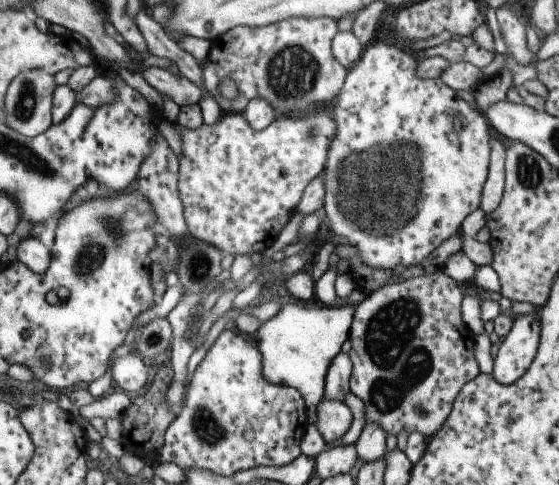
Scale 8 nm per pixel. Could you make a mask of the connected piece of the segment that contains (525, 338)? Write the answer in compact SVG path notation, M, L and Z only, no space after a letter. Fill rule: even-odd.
M536 314L513 316L512 326L492 361L491 376L502 386L513 385L527 371L540 340Z

